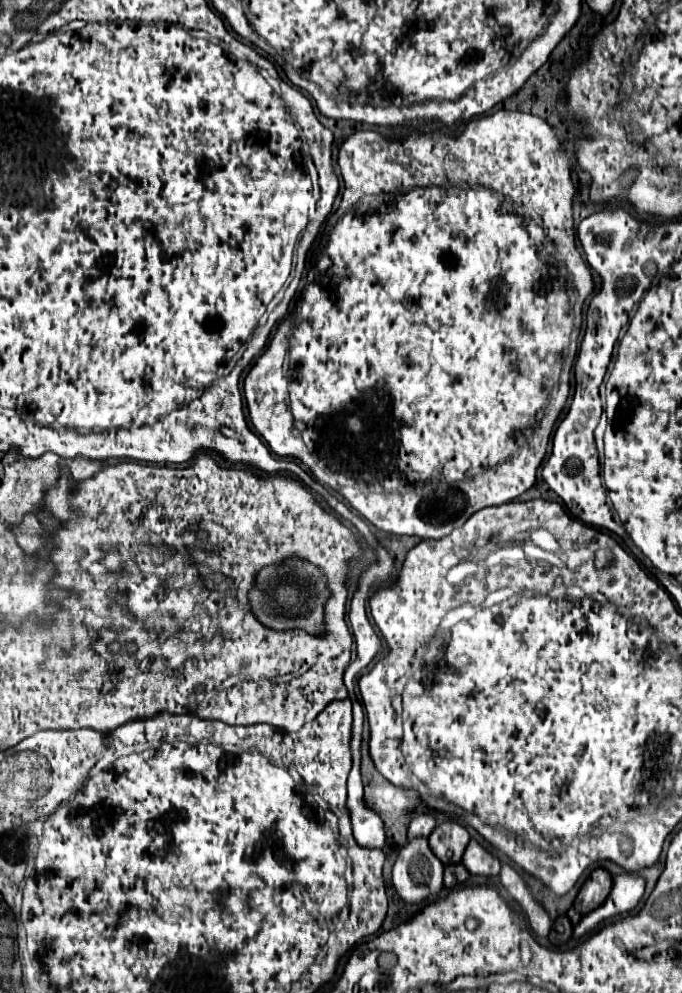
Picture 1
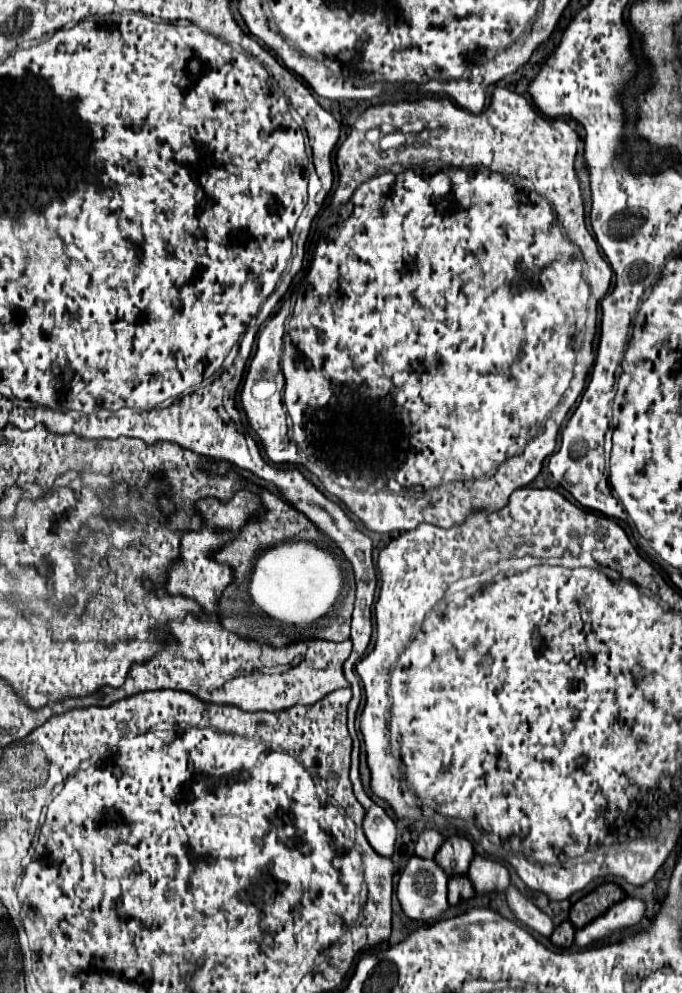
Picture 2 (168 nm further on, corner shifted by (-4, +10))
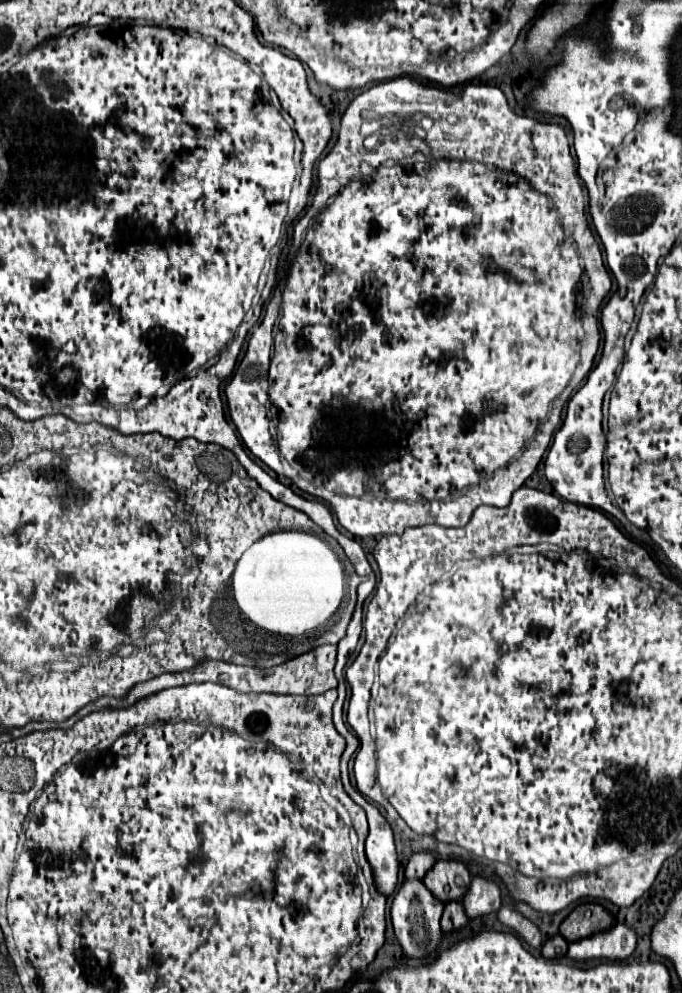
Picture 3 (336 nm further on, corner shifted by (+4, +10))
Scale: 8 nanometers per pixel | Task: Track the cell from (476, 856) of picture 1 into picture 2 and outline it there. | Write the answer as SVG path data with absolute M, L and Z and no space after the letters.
M481 855L473 857L467 875L469 875L469 879L473 879L473 887L481 895L489 893L489 891L505 891L509 885L507 867L503 863L491 861Z

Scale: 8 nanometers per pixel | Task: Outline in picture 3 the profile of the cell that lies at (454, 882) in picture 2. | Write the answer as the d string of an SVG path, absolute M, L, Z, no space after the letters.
M447 903L441 919L441 927L445 933L451 933L453 929L463 929L467 925L467 915L463 911L461 903Z

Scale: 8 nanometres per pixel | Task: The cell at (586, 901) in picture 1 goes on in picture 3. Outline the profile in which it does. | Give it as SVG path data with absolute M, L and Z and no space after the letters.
M581 903L561 923L561 935L569 943L573 943L577 939L585 939L585 937L591 937L595 933L607 931L613 925L615 925L615 919L601 905Z

